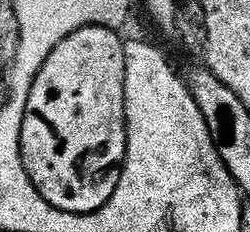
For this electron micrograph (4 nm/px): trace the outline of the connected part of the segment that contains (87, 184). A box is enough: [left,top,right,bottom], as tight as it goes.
[21,27,127,215]

